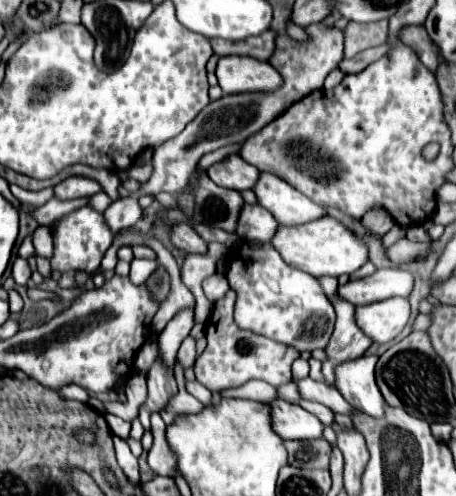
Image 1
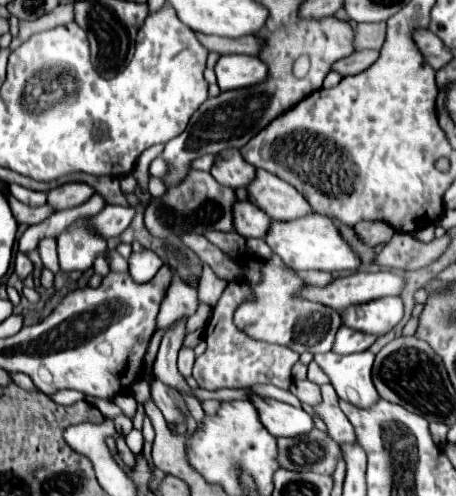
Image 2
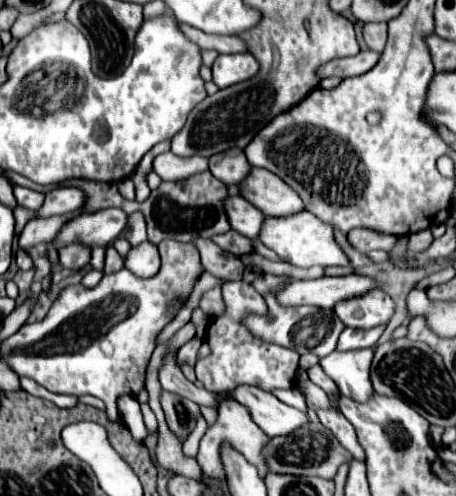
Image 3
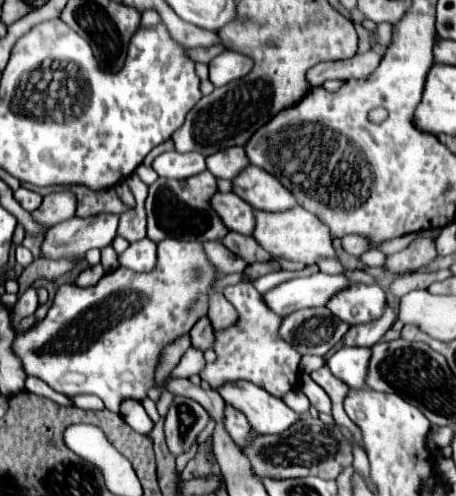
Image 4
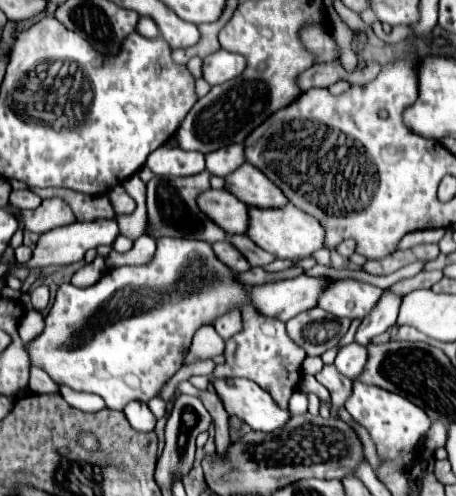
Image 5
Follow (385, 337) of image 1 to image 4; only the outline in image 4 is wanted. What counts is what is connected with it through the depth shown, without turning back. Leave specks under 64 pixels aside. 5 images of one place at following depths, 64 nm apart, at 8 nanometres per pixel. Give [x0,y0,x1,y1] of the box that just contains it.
[326,284,386,326]

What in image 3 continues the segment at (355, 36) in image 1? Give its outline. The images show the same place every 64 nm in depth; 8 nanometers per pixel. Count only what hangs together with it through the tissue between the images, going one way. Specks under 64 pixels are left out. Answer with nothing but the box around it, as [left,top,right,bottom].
[364,22,388,52]

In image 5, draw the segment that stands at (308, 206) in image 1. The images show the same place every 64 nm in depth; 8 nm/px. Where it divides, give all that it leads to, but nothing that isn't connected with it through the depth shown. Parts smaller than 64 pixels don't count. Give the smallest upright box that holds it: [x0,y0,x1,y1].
[224,162,288,208]

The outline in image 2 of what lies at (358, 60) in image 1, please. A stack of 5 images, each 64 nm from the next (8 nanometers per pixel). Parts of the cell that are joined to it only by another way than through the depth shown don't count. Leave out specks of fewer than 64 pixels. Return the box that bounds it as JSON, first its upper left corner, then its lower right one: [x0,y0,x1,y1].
[332,50,378,76]

